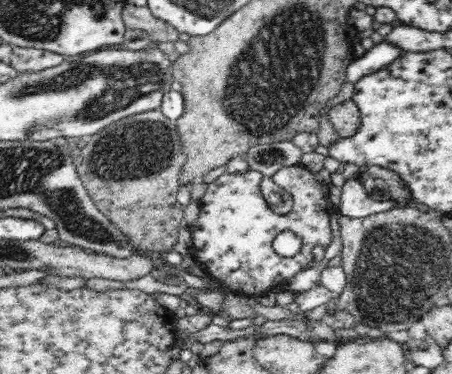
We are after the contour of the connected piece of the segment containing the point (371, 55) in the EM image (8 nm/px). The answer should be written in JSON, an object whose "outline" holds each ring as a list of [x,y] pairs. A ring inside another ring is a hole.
{"outline":[[[382,41],[370,48],[362,57],[355,58],[352,63],[347,65],[345,74],[347,81],[356,83],[362,77],[370,75],[385,65],[392,63],[402,52],[399,47],[391,43]]]}

